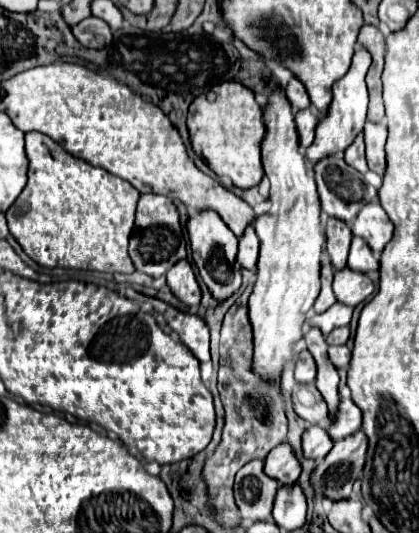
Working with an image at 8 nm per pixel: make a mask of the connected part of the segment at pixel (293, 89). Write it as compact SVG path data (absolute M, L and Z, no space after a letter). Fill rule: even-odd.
M295 75L289 79L289 83L287 83L287 87L285 87L285 93L287 93L287 99L291 101L291 105L295 105L295 111L305 109L305 107L311 105L305 85L303 85Z

